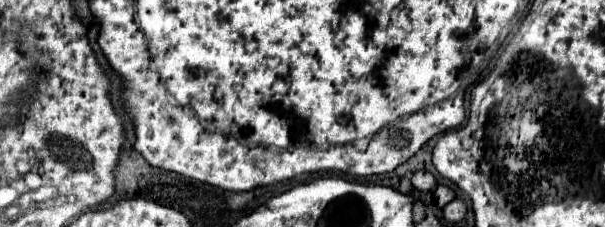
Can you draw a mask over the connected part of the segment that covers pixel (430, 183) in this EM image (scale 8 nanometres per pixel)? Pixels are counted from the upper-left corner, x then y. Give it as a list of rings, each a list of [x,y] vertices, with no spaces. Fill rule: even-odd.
[[[415,172],[413,178],[411,178],[411,182],[413,182],[413,186],[415,186],[417,190],[421,190],[421,192],[433,190],[433,188],[437,186],[433,174],[429,174],[429,172]]]

